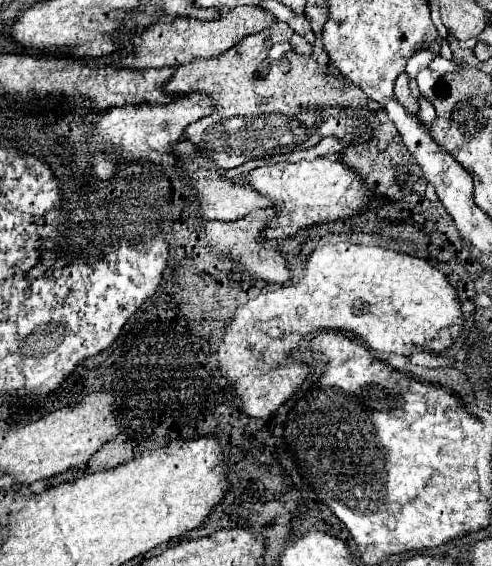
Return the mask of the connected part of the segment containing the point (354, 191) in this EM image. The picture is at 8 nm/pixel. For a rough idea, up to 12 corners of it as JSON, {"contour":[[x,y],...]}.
{"contour":[[337,158],[243,176],[269,196],[263,238],[359,214],[367,186]]}

